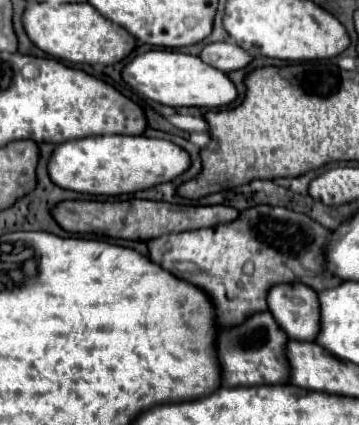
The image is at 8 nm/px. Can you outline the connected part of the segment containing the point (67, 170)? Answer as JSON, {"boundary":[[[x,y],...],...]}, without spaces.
{"boundary":[[[100,135],[100,137],[86,137],[86,139],[74,139],[66,141],[56,147],[48,171],[50,177],[56,185],[78,191],[78,193],[88,193],[88,195],[124,195],[124,193],[136,193],[150,189],[160,183],[168,183],[176,177],[180,177],[184,171],[190,169],[190,155],[182,147],[174,145],[172,141],[166,139],[150,139],[144,135]]]}

